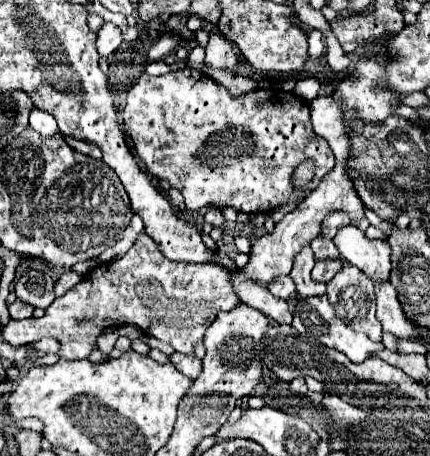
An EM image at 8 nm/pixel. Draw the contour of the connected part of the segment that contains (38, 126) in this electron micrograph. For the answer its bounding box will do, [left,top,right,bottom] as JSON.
[30,108,58,136]

